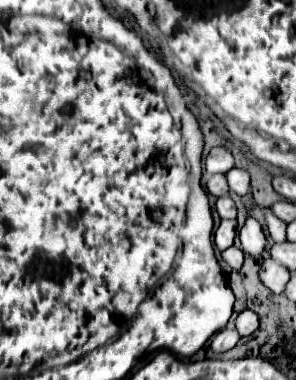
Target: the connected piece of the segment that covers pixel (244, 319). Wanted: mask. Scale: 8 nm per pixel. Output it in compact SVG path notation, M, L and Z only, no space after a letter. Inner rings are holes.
M248 308L240 312L240 316L236 318L236 332L240 336L250 336L256 328L258 328L258 316Z

